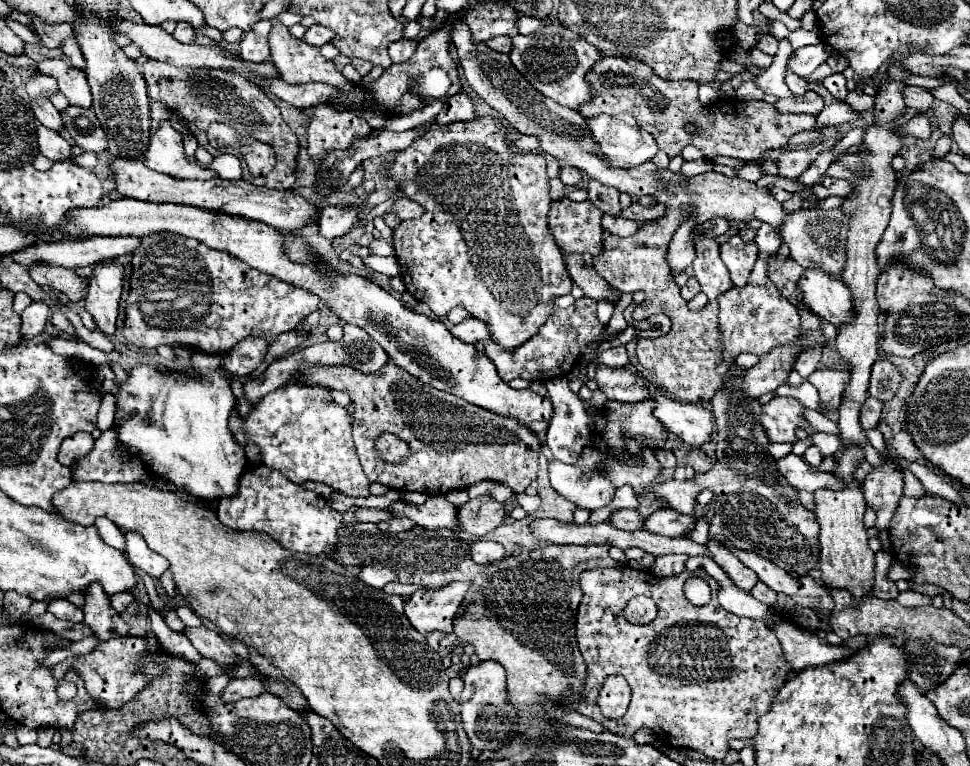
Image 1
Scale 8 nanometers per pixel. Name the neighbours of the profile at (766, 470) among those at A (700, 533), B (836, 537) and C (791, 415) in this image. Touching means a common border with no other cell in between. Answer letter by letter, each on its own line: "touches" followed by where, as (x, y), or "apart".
A: touches (708, 530)
B: touches (818, 534)
C: touches (763, 424)

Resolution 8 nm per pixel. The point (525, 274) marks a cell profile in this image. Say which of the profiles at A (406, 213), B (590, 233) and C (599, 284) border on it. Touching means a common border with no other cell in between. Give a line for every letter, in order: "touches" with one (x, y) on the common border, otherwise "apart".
A: touches (418, 204)
B: touches (550, 231)
C: touches (567, 269)

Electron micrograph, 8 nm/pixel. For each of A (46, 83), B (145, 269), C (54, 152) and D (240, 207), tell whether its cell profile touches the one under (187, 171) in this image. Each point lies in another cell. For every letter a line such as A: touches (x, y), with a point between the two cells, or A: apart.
A: apart
B: apart
C: apart
D: touches (174, 176)

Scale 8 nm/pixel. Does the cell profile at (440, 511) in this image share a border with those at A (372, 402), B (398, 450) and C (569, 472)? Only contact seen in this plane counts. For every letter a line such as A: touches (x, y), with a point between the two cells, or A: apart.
A: touches (436, 494)
B: apart
C: apart

